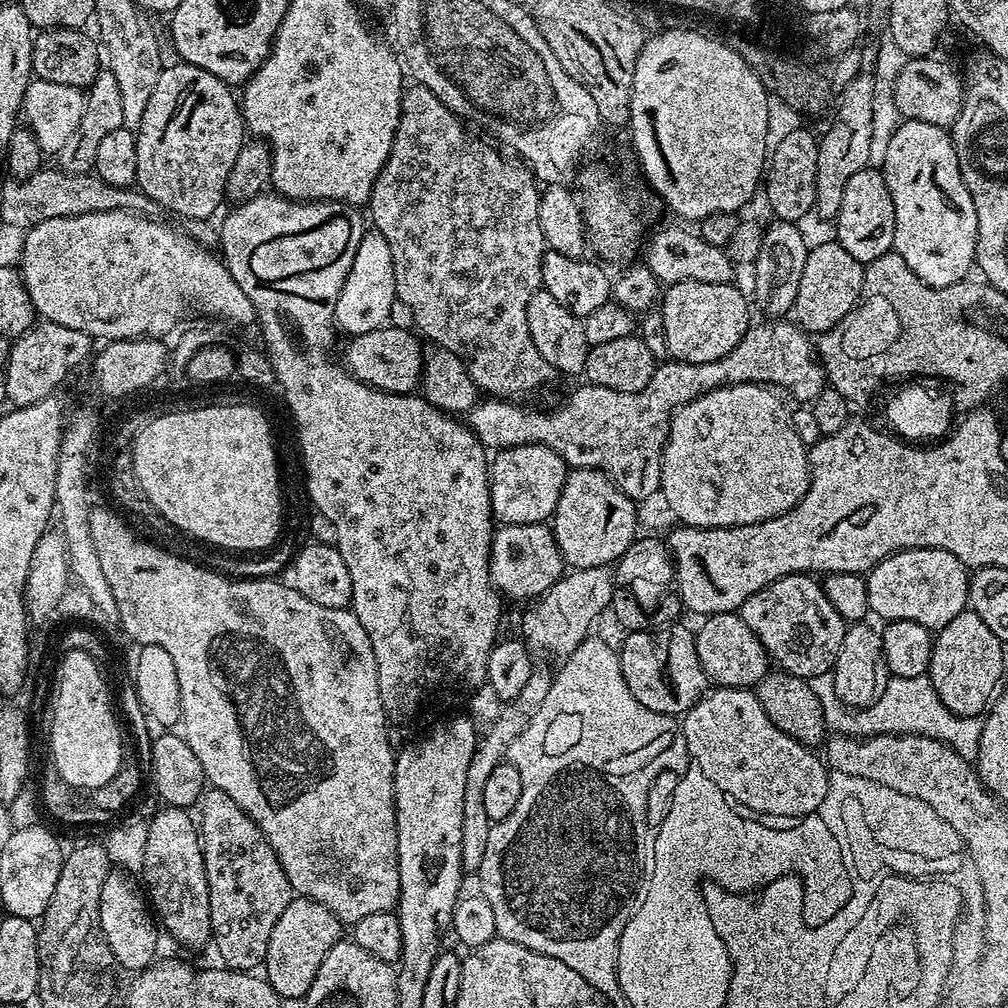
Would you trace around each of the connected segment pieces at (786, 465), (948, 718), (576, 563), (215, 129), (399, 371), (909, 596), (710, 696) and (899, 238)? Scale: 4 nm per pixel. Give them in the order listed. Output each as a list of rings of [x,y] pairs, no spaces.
[[[727,384],[721,388],[710,390],[690,403],[684,404],[672,416],[670,434],[664,447],[662,458],[662,478],[660,479],[660,492],[668,503],[668,508],[677,516],[681,525],[690,528],[733,528],[766,522],[770,518],[778,518],[786,514],[806,494],[808,483],[812,477],[812,470],[808,462],[809,445],[798,438],[798,430],[794,430],[789,409],[775,396],[777,393],[771,387],[762,384]]]
[[[831,675],[813,676],[810,681],[825,712],[825,726],[829,733],[857,738],[925,736],[949,744],[965,758],[975,758],[978,754],[978,746],[982,742],[983,719],[980,716],[960,716],[950,711],[927,675],[918,678],[892,676],[882,698],[878,698],[878,702],[874,702],[869,708],[847,708],[834,690]]]
[[[573,468],[568,473],[554,510],[550,527],[569,569],[615,565],[620,555],[637,539],[637,501],[631,500],[596,468]]]
[[[183,62],[170,63],[163,69],[158,82],[154,85],[154,92],[150,95],[146,105],[145,113],[142,114],[142,120],[136,133],[136,149],[138,150],[138,174],[136,175],[135,187],[144,192],[156,203],[157,209],[173,212],[176,216],[184,216],[185,221],[189,220],[207,220],[213,219],[212,215],[220,208],[220,203],[225,203],[226,197],[224,187],[226,178],[230,178],[230,166],[234,166],[234,158],[238,158],[238,150],[246,142],[246,129],[244,126],[244,113],[240,110],[237,93],[224,81],[220,80],[214,74],[202,70],[193,64]]]
[[[383,326],[360,336],[353,336],[348,342],[344,348],[342,363],[355,380],[383,392],[412,394],[417,391],[421,383],[422,340],[415,331]]]
[[[905,548],[879,560],[867,573],[868,593],[870,594],[870,613],[873,617],[881,616],[881,621],[905,620],[918,622],[929,630],[939,630],[950,622],[950,618],[958,618],[960,612],[968,608],[969,569],[964,567],[954,554],[937,548]]]
[[[719,686],[713,687],[706,695],[702,697],[690,711],[683,713],[682,727],[684,730],[684,737],[686,738],[686,746],[688,747],[688,754],[693,763],[696,763],[707,772],[708,776],[712,776],[715,783],[721,784],[721,787],[729,792],[735,793],[740,800],[744,800],[745,804],[751,805],[751,809],[761,809],[765,812],[783,812],[793,813],[798,818],[817,813],[820,806],[828,800],[828,792],[830,789],[830,772],[824,764],[815,756],[816,752],[811,747],[799,744],[789,734],[783,733],[782,730],[774,726],[767,717],[766,711],[762,708],[761,702],[756,697],[755,691],[752,688],[722,688]]]
[[[904,120],[897,128],[893,129],[887,139],[888,145],[884,148],[884,164],[882,163],[882,171],[886,178],[886,186],[890,186],[890,198],[894,198],[896,229],[894,230],[894,242],[892,243],[893,249],[902,258],[902,262],[906,262],[906,266],[910,266],[910,270],[914,270],[914,274],[918,274],[918,278],[922,278],[922,282],[926,282],[935,288],[957,284],[958,281],[965,279],[965,277],[971,273],[968,271],[973,271],[974,268],[976,258],[976,235],[978,234],[978,214],[974,210],[974,198],[970,198],[970,190],[962,178],[958,154],[956,153],[956,147],[952,144],[951,135],[949,135],[945,129],[934,126],[930,122]]]

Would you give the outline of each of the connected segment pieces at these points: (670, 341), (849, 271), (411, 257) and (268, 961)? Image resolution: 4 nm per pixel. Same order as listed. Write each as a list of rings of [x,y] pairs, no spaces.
[[[707,280],[678,282],[663,289],[658,309],[665,318],[666,346],[671,359],[691,364],[714,362],[738,346],[750,326],[750,319],[748,300],[736,287],[735,283],[715,284]]]
[[[839,242],[832,244],[813,243],[808,250],[806,266],[802,270],[802,279],[798,281],[798,298],[794,309],[795,323],[809,334],[819,334],[830,330],[860,301],[860,291],[864,285],[865,265],[846,254]]]
[[[413,83],[405,87],[404,97],[400,103],[400,121],[396,137],[392,143],[390,154],[378,174],[378,178],[372,187],[372,197],[368,200],[366,208],[370,213],[370,220],[374,223],[375,231],[380,232],[386,242],[389,243],[393,254],[394,286],[396,287],[396,299],[406,302],[414,314],[414,325],[421,337],[433,340],[432,344],[445,348],[451,354],[456,354],[469,371],[469,377],[477,387],[494,398],[522,398],[531,392],[539,390],[543,384],[548,384],[554,379],[554,373],[550,362],[538,354],[538,346],[534,346],[534,338],[530,338],[530,322],[528,321],[528,307],[530,298],[541,291],[542,288],[542,258],[546,251],[544,235],[542,234],[542,222],[538,222],[538,206],[540,205],[541,189],[538,181],[532,175],[531,168],[523,162],[517,162],[511,155],[505,154],[499,147],[491,143],[483,144],[475,140],[462,123],[461,117],[451,112],[441,100],[426,86]]]
[[[293,898],[290,906],[282,910],[274,930],[270,930],[270,942],[266,946],[266,958],[262,965],[263,975],[273,990],[285,1001],[299,1001],[314,982],[322,958],[342,938],[342,922],[326,906],[307,898]]]

